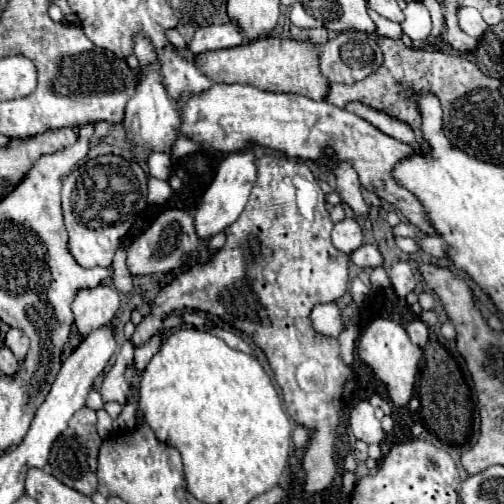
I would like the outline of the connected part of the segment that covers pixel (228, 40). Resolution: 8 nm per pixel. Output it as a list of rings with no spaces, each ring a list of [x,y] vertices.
[[[230,21],[230,23],[208,25],[208,27],[198,29],[188,47],[192,53],[198,55],[198,53],[206,53],[206,51],[236,47],[242,43],[246,43],[244,31],[240,31],[240,27],[234,21]]]

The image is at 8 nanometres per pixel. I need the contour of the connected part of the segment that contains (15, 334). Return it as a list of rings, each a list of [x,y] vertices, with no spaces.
[[[10,329],[6,335],[6,347],[16,355],[18,361],[24,361],[28,353],[28,337],[20,329]]]

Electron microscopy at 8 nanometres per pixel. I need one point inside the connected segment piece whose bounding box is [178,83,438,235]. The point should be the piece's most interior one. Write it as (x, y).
(226, 117)

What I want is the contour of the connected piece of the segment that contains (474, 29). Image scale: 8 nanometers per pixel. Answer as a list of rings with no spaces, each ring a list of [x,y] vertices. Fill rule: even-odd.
[[[462,7],[458,13],[458,21],[460,21],[460,29],[474,39],[480,39],[484,35],[484,31],[488,29],[480,11],[474,7]]]

